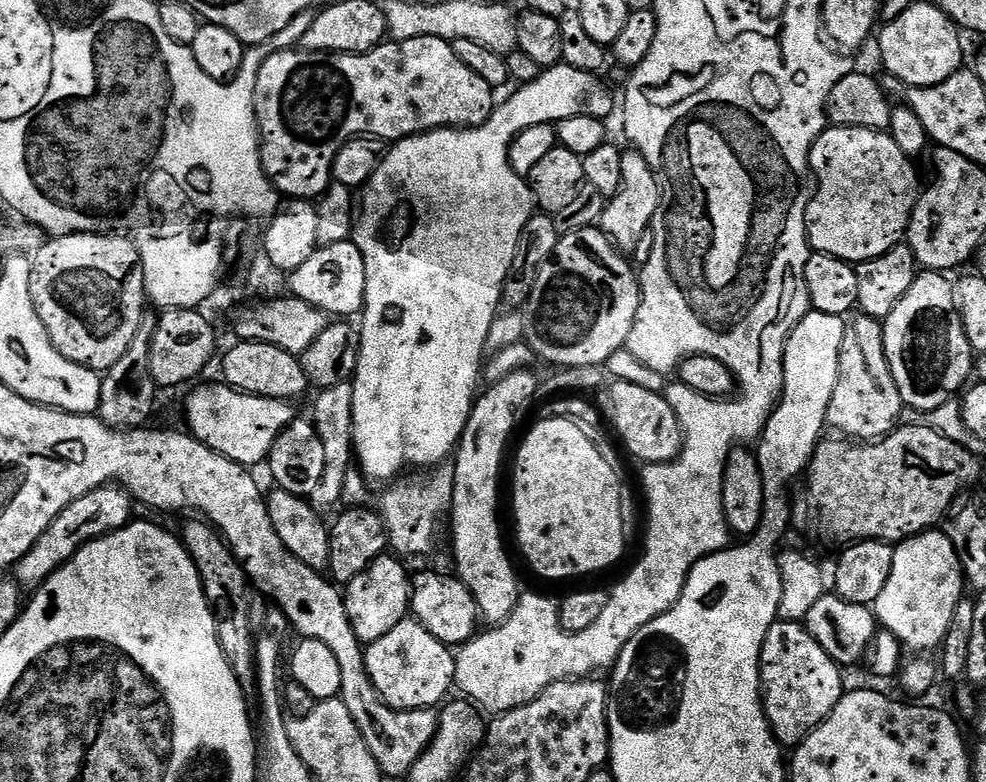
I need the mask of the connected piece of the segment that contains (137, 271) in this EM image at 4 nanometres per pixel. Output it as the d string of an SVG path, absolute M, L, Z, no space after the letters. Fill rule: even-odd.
M95 232L53 236L45 239L41 248L31 257L31 262L30 298L58 354L92 372L107 372L114 362L118 362L118 358L122 358L122 354L126 354L126 350L130 350L130 342L134 342L134 334L138 334L138 326L146 311L144 267L135 239Z

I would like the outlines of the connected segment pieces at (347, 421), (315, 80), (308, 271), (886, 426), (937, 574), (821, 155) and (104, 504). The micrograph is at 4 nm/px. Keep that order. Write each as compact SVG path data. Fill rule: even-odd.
M351 381L339 383L338 386L321 389L316 396L310 419L318 431L318 438L322 440L322 447L325 449L325 469L317 489L313 491L308 501L316 512L324 514L332 506L341 503L346 474L352 470L354 462L353 386Z
M423 36L385 42L368 52L272 50L265 55L256 79L260 164L281 197L316 202L334 183L334 158L346 142L361 138L395 142L435 128L477 128L488 121L497 103L492 87L465 66L451 43L442 38Z
M342 240L337 242L337 244L326 245L324 247L317 247L317 250L314 254L310 254L310 258L306 258L306 262L302 262L302 266L298 266L298 270L294 270L287 277L288 284L290 287L291 295L298 297L302 302L310 302L310 306L318 306L324 312L331 314L336 318L352 318L352 315L359 313L364 307L364 291L366 290L366 266L364 265L364 259L362 254L358 250L358 246L351 240Z
M854 318L847 321L840 347L840 373L838 382L834 386L834 398L830 398L828 407L827 427L832 428L833 433L844 438L851 438L856 442L875 442L888 435L897 427L900 419L900 411L905 408L902 398L898 394L898 386L894 382L894 374L890 374L890 366L882 364L880 370L876 370L876 386L872 382L874 374L870 372L870 366L862 368L862 352L856 340L854 330Z
M929 530L901 539L895 545L895 550L894 570L890 570L890 582L886 582L874 605L879 627L885 632L893 632L907 653L932 652L935 648L937 651L948 633L950 618L954 618L954 610L966 592L964 571L958 562L954 542L950 542L950 538L942 530Z
M825 127L810 150L814 191L806 210L806 234L811 251L847 260L855 266L863 260L878 258L895 244L901 243L905 239L908 224L912 220L912 211L922 191L920 176L912 164L915 164L913 157L903 153L887 131Z
M115 483L105 484L104 487L70 502L54 522L34 542L32 549L14 566L14 579L21 589L35 590L44 581L54 575L60 567L73 556L79 548L84 548L92 540L106 536L110 532L117 532L133 519L132 507L134 501L123 488Z

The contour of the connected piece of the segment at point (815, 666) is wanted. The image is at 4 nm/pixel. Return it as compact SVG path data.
M780 620L773 624L766 634L764 645L760 651L760 694L764 698L764 713L776 741L785 749L794 750L812 731L832 713L834 706L844 697L846 685L841 665L814 642L803 623L791 620Z

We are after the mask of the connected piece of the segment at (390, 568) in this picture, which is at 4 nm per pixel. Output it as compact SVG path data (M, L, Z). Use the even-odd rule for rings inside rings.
M385 554L378 557L370 567L362 570L358 578L354 578L346 586L344 605L354 634L360 643L367 646L378 642L382 634L390 634L398 622L409 619L412 603L412 581L395 555Z

